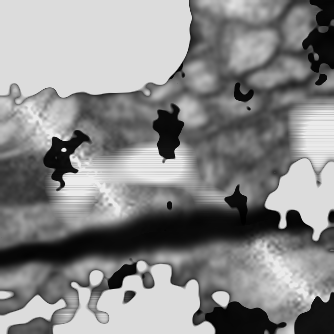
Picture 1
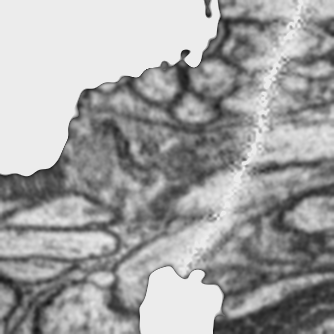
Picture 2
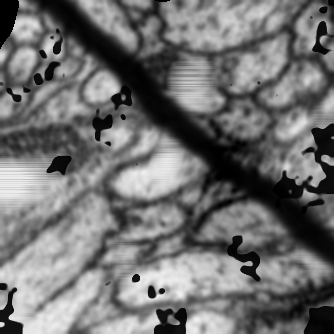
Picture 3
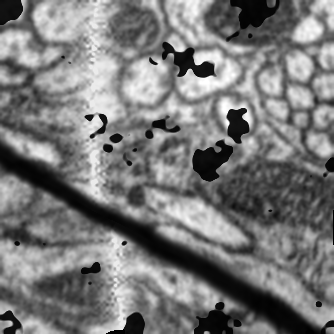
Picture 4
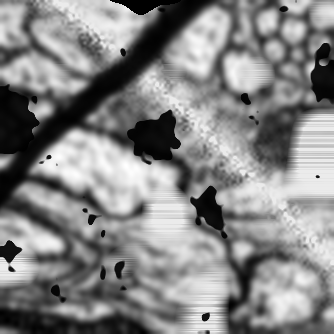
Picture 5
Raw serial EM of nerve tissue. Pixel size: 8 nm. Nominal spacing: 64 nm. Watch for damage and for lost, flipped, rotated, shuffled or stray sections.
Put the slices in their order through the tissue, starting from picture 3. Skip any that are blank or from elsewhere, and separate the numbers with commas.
3, 1, 4, 2, 5

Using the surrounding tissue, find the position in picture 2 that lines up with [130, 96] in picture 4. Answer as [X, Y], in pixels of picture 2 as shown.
[163, 97]

